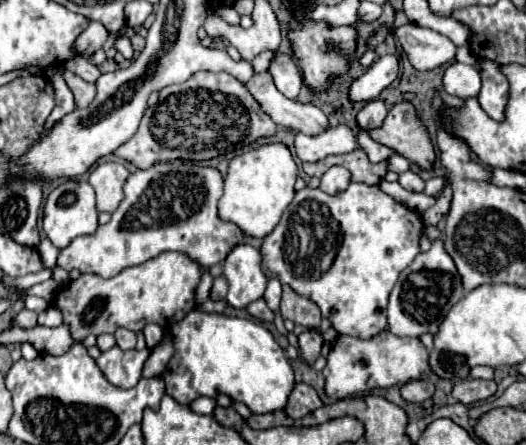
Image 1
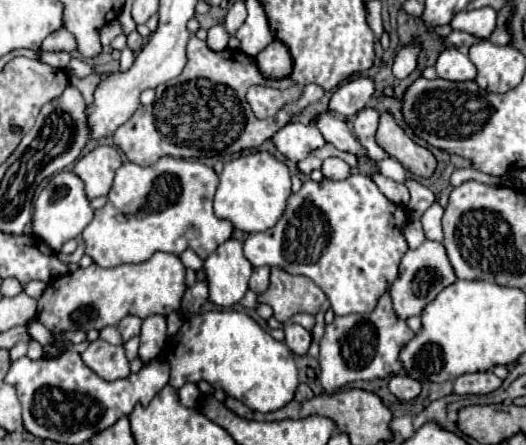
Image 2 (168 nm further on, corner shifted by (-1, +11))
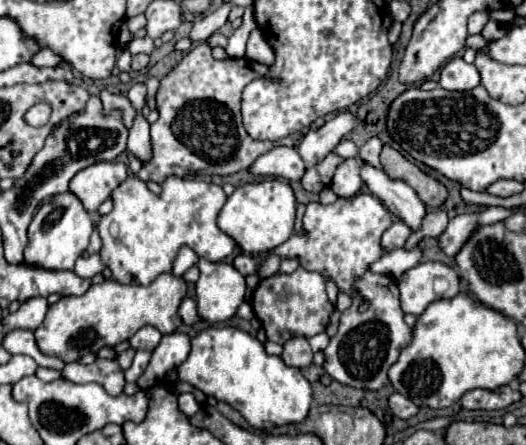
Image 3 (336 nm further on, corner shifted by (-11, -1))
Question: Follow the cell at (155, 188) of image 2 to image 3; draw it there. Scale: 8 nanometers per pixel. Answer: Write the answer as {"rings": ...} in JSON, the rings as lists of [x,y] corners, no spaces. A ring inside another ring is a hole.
{"rings":[[[129,176],[113,190],[111,198],[115,208],[109,214],[101,216],[101,224],[99,224],[99,234],[103,240],[101,260],[105,262],[107,268],[111,268],[113,278],[121,284],[151,284],[159,274],[171,272],[171,262],[181,246],[189,246],[197,256],[209,262],[221,262],[227,256],[231,256],[235,250],[235,242],[217,228],[219,210],[227,200],[225,192],[217,184],[169,176],[163,182],[163,194],[157,196],[145,186],[143,180],[139,180],[137,176]]]}

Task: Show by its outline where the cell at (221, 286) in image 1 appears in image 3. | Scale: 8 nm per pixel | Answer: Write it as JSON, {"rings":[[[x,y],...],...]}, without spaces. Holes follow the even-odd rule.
{"rings":[[[183,298],[181,304],[179,304],[179,316],[181,316],[183,324],[195,324],[195,322],[199,322],[197,304],[191,298]]]}

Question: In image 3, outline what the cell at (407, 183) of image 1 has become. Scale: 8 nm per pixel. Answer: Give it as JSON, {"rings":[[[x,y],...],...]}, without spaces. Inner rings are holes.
{"rings":[[[443,210],[427,212],[427,216],[425,216],[425,220],[423,220],[421,230],[419,230],[419,232],[415,232],[415,234],[411,234],[411,236],[407,238],[407,242],[405,242],[405,246],[403,246],[403,248],[405,248],[405,250],[413,250],[413,248],[417,246],[417,242],[419,242],[419,240],[423,240],[423,238],[427,238],[427,236],[439,238],[439,236],[445,232],[447,222],[449,222],[447,212],[443,212]]]}

